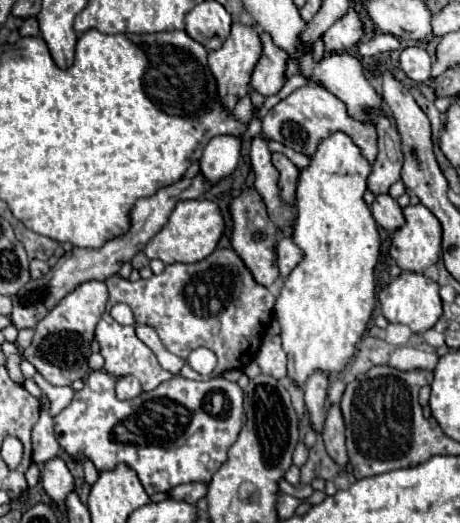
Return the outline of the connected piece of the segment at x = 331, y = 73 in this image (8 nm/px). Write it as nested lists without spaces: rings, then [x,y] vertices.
[[[311,53],[307,55],[299,55],[299,61],[301,61],[301,73],[307,77],[307,79],[313,79],[317,83],[321,83],[325,89],[329,89],[333,95],[337,95],[349,109],[349,113],[361,121],[371,121],[369,115],[365,113],[367,107],[381,107],[383,99],[375,93],[371,81],[365,77],[365,71],[361,67],[361,63],[353,57],[353,55],[347,55],[347,53],[333,53],[333,55],[325,55],[319,63],[315,63],[311,59]]]

